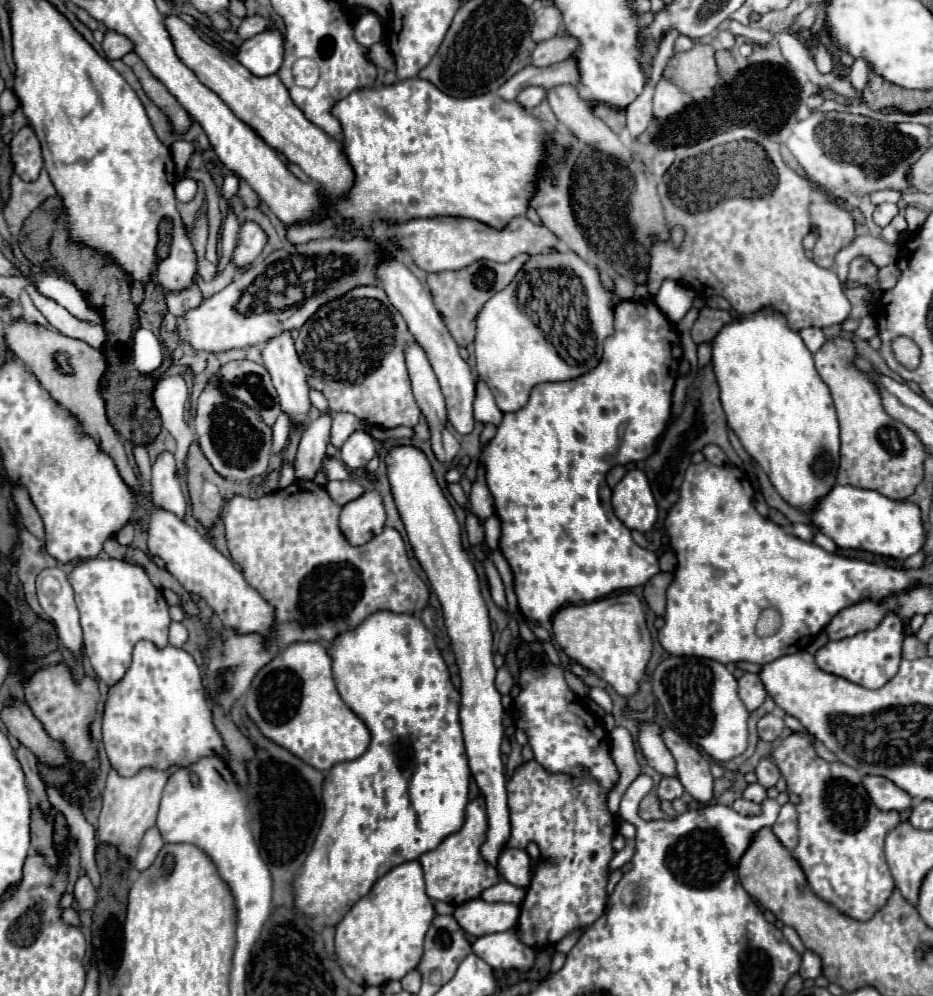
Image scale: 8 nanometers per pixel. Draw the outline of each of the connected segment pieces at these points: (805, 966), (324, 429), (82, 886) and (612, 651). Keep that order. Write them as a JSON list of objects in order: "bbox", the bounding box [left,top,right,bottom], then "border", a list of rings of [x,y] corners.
[{"bbox":[799,951,821,979],"border":[[[805,951],[803,953],[803,963],[801,963],[801,969],[799,969],[799,975],[803,979],[817,979],[821,975],[821,957],[813,951]]]},{"bbox":[293,413,331,481],"border":[[[321,413],[319,419],[307,425],[293,461],[295,479],[313,481],[325,457],[325,447],[329,443],[329,429],[331,429],[331,417],[327,413]]]},{"bbox":[75,875,97,911],"border":[[[81,875],[75,883],[75,901],[79,903],[79,909],[85,911],[85,909],[93,909],[95,905],[95,899],[97,899],[97,893],[89,881],[87,875]]]},{"bbox":[553,593,653,697],"border":[[[621,593],[585,605],[565,605],[553,615],[553,635],[569,659],[611,683],[619,695],[629,697],[637,691],[653,647],[637,595]]]}]

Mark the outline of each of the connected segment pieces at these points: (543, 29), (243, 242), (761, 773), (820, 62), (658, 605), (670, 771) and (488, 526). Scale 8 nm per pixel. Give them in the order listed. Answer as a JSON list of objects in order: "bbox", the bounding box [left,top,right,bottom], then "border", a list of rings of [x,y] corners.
[{"bbox":[531,5,563,43],"border":[[[555,5],[545,7],[543,13],[537,17],[537,21],[533,25],[533,31],[531,31],[533,41],[535,43],[541,43],[545,39],[551,39],[553,35],[557,35],[561,31],[561,25],[563,25],[561,11]]]},{"bbox":[233,221,267,267],"border":[[[253,221],[243,223],[243,227],[239,231],[239,243],[237,243],[233,261],[239,267],[253,263],[259,257],[265,243],[267,243],[267,235],[263,233],[263,229],[257,223],[253,223]]]},{"bbox":[755,757,781,789],"border":[[[763,757],[763,759],[759,761],[759,765],[757,765],[757,769],[755,769],[755,775],[757,775],[757,779],[759,779],[759,785],[763,785],[765,789],[775,787],[775,783],[777,783],[779,777],[781,777],[777,765],[775,765],[769,757]]]},{"bbox":[815,45,833,73],"border":[[[819,45],[819,51],[817,51],[817,55],[815,55],[815,65],[817,65],[817,69],[819,69],[821,73],[831,73],[831,71],[833,71],[833,59],[831,59],[831,55],[827,53],[825,45]]]},{"bbox":[643,573,673,617],"border":[[[659,573],[643,589],[643,597],[649,609],[655,611],[659,617],[665,613],[665,591],[671,581],[673,581],[673,573]]]},{"bbox":[639,723,677,777],"border":[[[643,723],[639,729],[639,745],[643,749],[645,759],[649,765],[665,777],[677,777],[677,767],[671,751],[665,747],[661,739],[661,725],[659,723]]]},{"bbox":[485,515,501,549],"border":[[[491,515],[485,521],[485,541],[491,549],[499,549],[499,537],[501,537],[501,521],[497,515]]]}]

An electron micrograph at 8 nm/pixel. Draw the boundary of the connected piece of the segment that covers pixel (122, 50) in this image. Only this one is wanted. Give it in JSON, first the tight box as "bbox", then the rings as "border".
{"bbox":[103,31,133,59],"border":[[[107,31],[105,39],[103,39],[103,51],[109,59],[121,59],[123,55],[127,55],[129,51],[133,51],[133,41],[127,39],[121,33],[115,31]]]}

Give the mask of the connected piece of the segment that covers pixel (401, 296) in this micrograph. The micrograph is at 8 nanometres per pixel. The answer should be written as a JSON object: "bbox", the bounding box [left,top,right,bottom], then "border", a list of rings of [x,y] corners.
{"bbox":[379,259,475,433],"border":[[[383,259],[383,265],[379,265],[379,285],[385,289],[389,301],[395,305],[395,309],[403,315],[407,321],[413,337],[417,343],[425,349],[429,363],[439,379],[443,397],[447,401],[447,415],[449,423],[461,433],[471,433],[475,419],[473,419],[473,399],[475,399],[475,377],[467,365],[467,361],[461,359],[459,355],[459,345],[447,331],[445,323],[441,321],[441,315],[437,313],[431,293],[419,283],[419,279],[401,263],[401,261],[387,261]]]}

